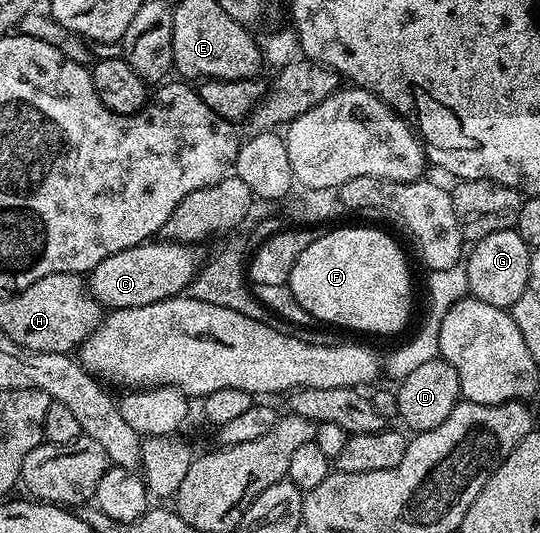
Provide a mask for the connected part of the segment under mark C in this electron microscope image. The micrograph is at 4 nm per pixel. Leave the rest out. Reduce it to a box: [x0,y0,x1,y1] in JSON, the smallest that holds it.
[87,239,206,311]

